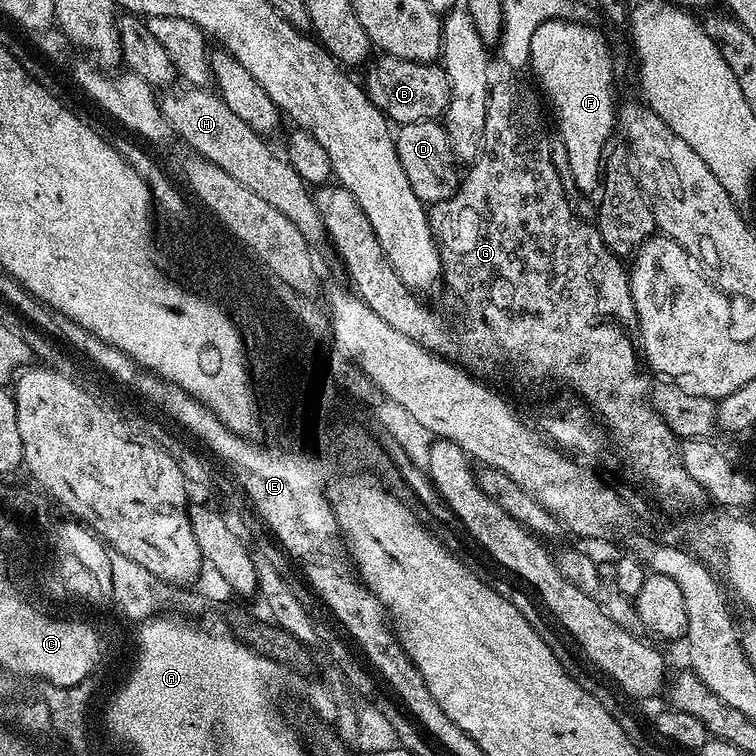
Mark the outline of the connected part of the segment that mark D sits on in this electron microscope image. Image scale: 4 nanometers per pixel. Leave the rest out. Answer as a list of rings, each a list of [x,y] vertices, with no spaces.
[[[439,119],[419,120],[413,124],[399,125],[394,139],[398,162],[402,162],[406,178],[410,178],[410,190],[418,194],[418,198],[425,206],[449,200],[459,190],[462,172],[456,169],[458,167],[456,155],[452,152],[450,138]]]

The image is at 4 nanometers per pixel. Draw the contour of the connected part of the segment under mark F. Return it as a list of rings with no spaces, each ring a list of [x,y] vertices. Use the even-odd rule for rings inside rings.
[[[563,19],[542,22],[534,30],[529,56],[530,71],[536,75],[535,83],[546,100],[548,95],[556,115],[556,128],[568,159],[567,175],[570,180],[572,175],[578,191],[592,193],[601,187],[608,139],[612,136],[612,128],[614,132],[618,124],[616,64],[612,61],[612,48],[607,38],[598,29]]]

